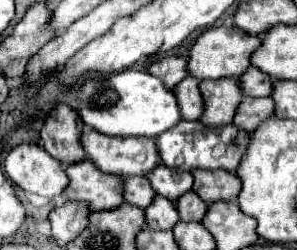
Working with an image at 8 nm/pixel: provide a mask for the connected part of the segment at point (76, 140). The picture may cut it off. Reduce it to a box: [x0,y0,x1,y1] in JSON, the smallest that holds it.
[40,103,86,165]

